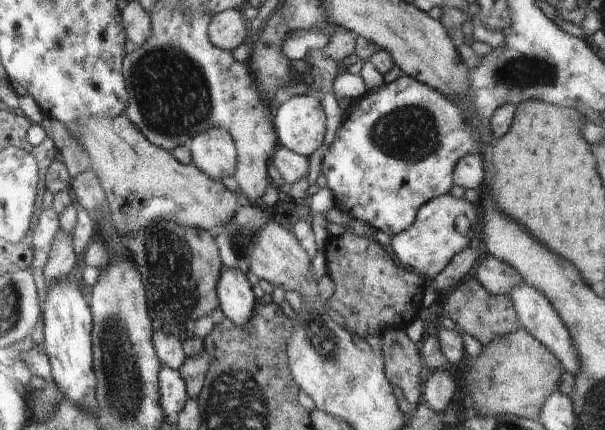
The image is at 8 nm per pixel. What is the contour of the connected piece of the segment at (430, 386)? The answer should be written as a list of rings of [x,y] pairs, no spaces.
[[[447,370],[428,372],[423,381],[423,402],[436,414],[443,413],[455,401],[457,381]]]

